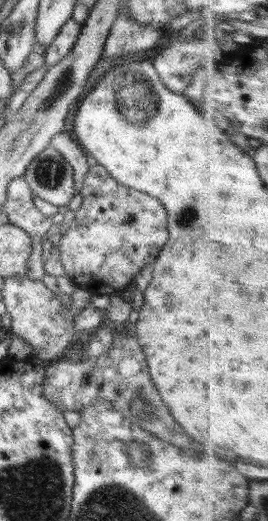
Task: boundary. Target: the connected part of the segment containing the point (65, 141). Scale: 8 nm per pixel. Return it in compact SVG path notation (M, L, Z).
M61 132L52 138L52 147L72 166L74 170L74 189L80 193L85 175L89 170L87 152L76 142L69 133Z

